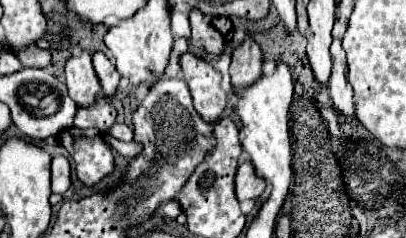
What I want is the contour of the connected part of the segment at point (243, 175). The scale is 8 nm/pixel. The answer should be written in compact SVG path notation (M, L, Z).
M243 162L239 166L237 176L235 176L235 186L237 186L237 198L239 198L239 202L243 202L243 200L255 200L265 190L265 182L263 182L263 178L259 178L255 174L255 168L251 166L251 162Z

